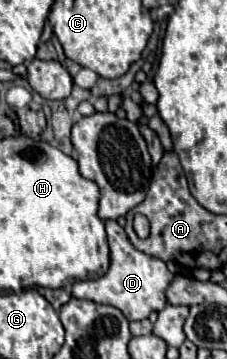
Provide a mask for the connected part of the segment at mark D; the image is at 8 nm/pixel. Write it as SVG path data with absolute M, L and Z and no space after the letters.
M116 221L106 223L106 235L108 235L108 247L110 247L110 267L108 267L108 271L98 279L88 279L88 281L74 283L72 285L72 297L116 307L124 313L124 317L128 321L146 319L152 311L164 309L164 305L166 305L164 291L174 277L168 271L166 263L158 257L146 255L146 253L138 251L136 247L132 247L124 229Z

